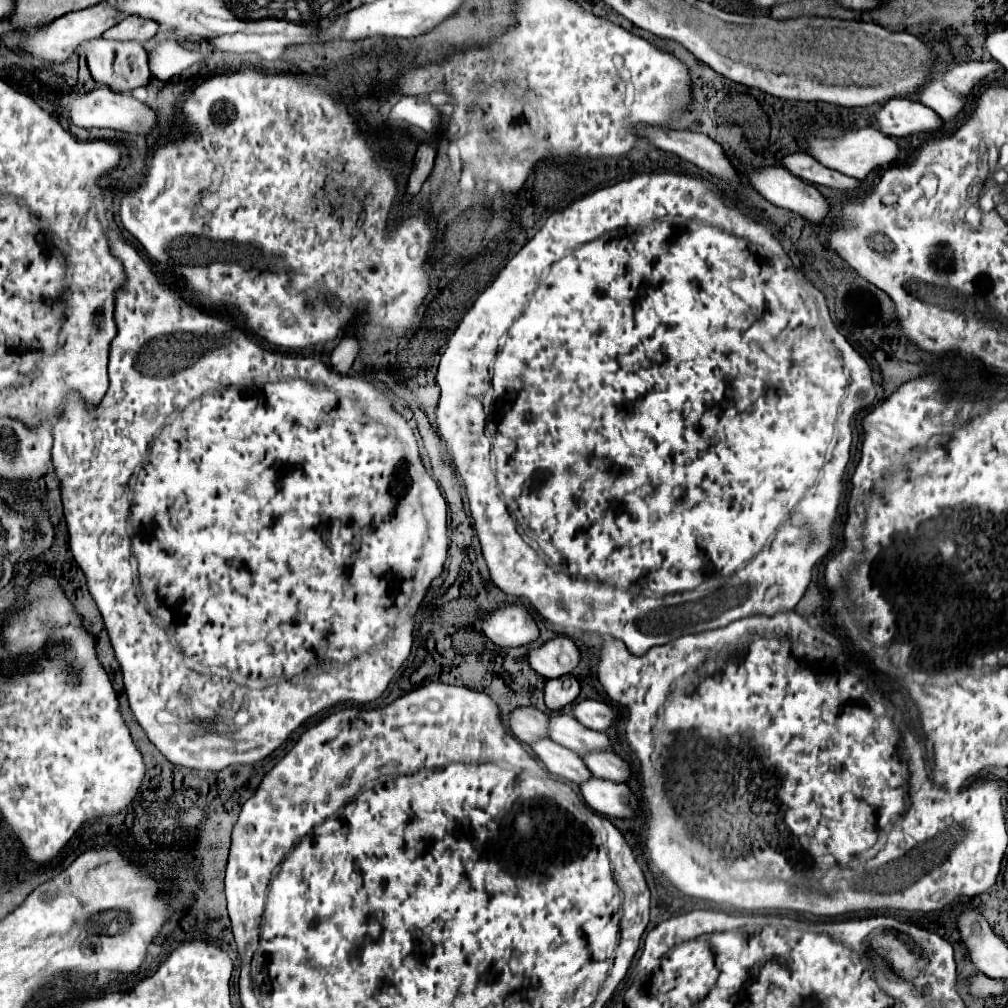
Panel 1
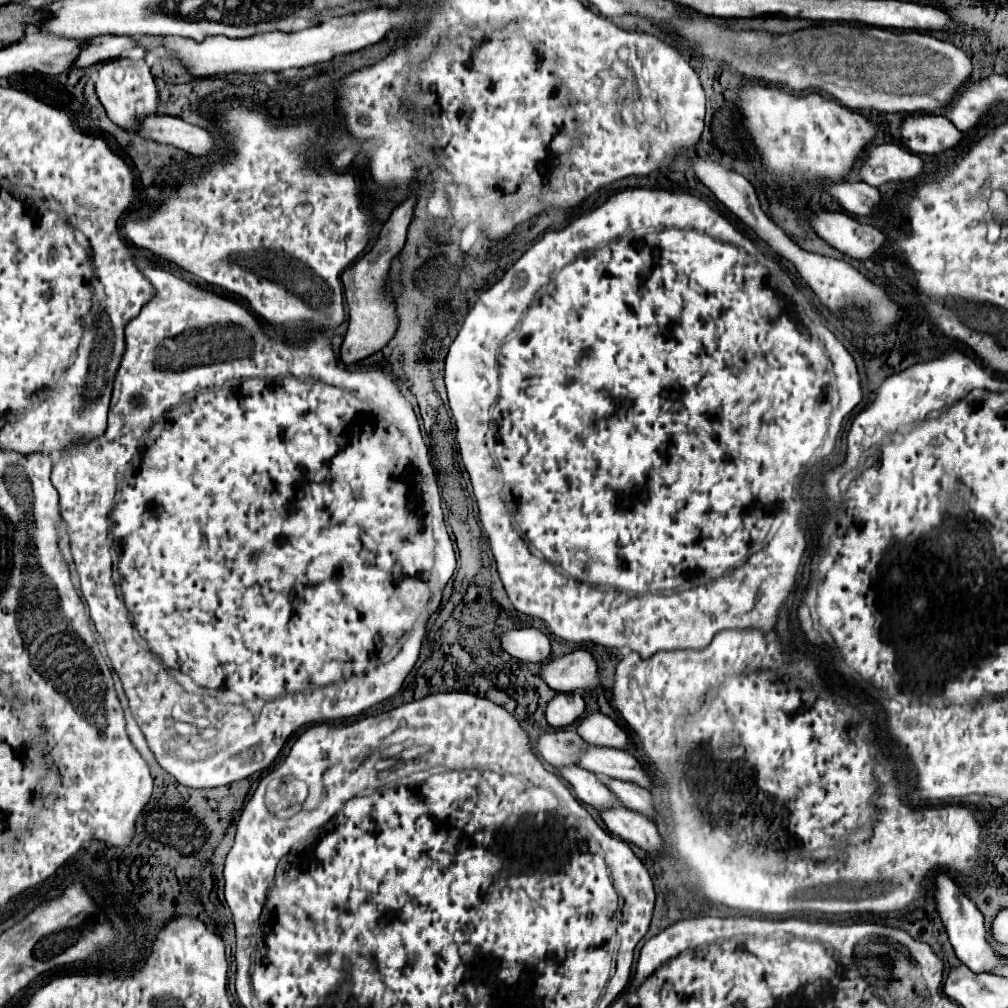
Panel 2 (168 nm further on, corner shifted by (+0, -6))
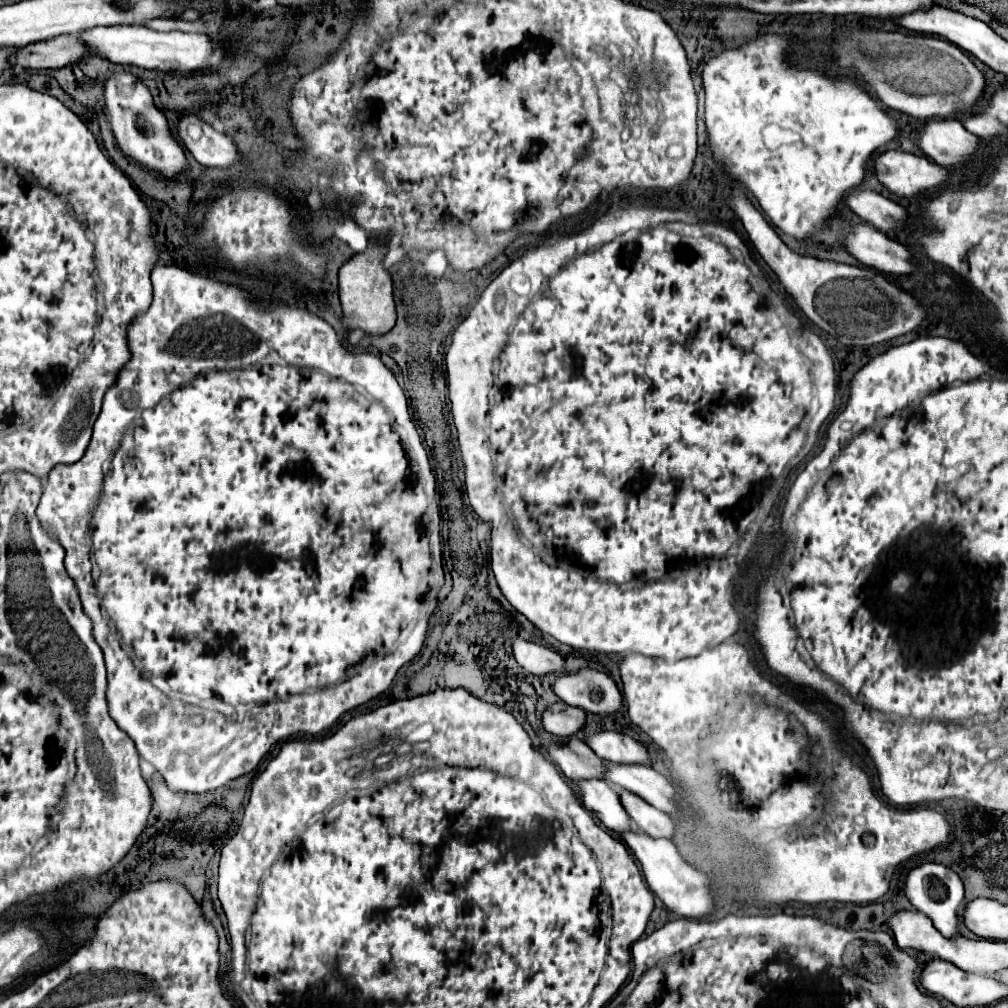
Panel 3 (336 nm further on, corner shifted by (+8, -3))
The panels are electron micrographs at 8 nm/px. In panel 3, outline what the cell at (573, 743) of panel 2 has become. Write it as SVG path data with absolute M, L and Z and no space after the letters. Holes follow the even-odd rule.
M570 738L562 744L550 746L550 760L560 766L570 780L592 780L604 778L604 760L598 758L592 748L580 738Z

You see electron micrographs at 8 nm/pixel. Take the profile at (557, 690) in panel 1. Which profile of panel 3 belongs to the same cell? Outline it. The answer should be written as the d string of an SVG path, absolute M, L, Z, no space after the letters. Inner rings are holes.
M558 702L558 704L552 704L544 716L544 728L562 738L562 740L568 740L568 736L576 736L584 724L586 724L586 712L580 710L580 708L572 708L564 702Z

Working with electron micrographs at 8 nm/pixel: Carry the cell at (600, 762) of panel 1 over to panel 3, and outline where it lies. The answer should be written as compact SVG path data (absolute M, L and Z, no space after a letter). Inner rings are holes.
M624 790L620 794L620 800L638 830L642 830L654 838L668 838L668 840L674 838L676 824L668 814L656 810L654 806L648 806L642 798L638 798L636 794L632 794L628 790Z

